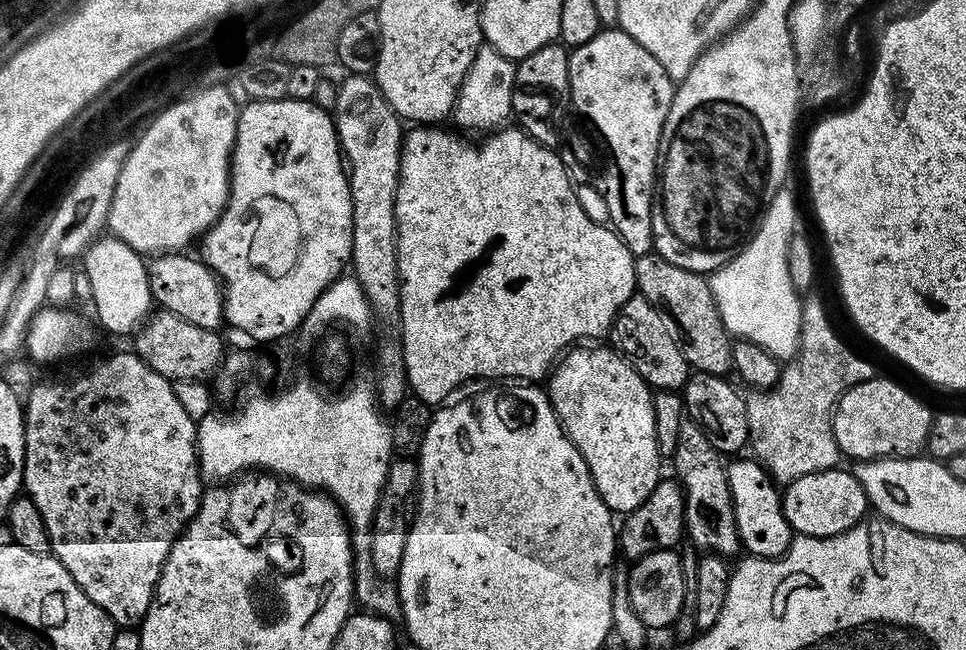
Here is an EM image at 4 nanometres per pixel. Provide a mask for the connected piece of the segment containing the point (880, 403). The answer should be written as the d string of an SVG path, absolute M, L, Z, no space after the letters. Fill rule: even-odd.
M863 383L854 385L836 403L836 413L832 415L832 429L841 453L847 459L849 456L852 462L885 458L916 458L921 455L922 449L927 445L932 418L933 416L924 411L920 404L916 404L912 397L904 395L900 388L888 383Z

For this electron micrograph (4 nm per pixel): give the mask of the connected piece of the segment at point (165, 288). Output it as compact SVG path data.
M168 254L150 268L150 283L153 297L160 300L169 312L177 312L186 322L194 322L194 326L219 329L224 315L222 284L214 275L207 263L199 259L191 260L188 254Z

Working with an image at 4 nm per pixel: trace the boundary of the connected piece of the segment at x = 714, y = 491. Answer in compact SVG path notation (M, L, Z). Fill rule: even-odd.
M685 418L682 422L674 463L677 472L675 475L682 481L684 491L684 527L687 539L697 549L707 550L723 558L731 558L736 551L740 552L742 547L738 526L735 524L725 457L691 418Z

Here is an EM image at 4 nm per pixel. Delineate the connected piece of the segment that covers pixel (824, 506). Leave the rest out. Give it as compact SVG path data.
M837 466L824 472L806 474L783 489L783 511L793 533L801 536L837 536L861 523L869 515L866 490L862 490L858 478L851 471L843 472L842 469L843 467Z

